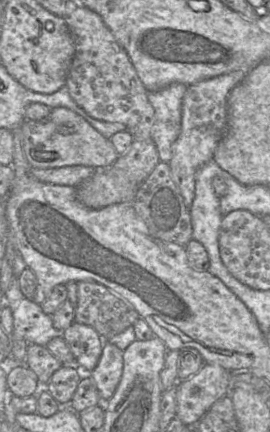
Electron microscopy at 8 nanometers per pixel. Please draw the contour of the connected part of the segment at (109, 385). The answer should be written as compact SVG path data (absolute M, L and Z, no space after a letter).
M104 341L102 354L96 367L89 373L101 400L108 401L120 382L123 372L123 351Z

